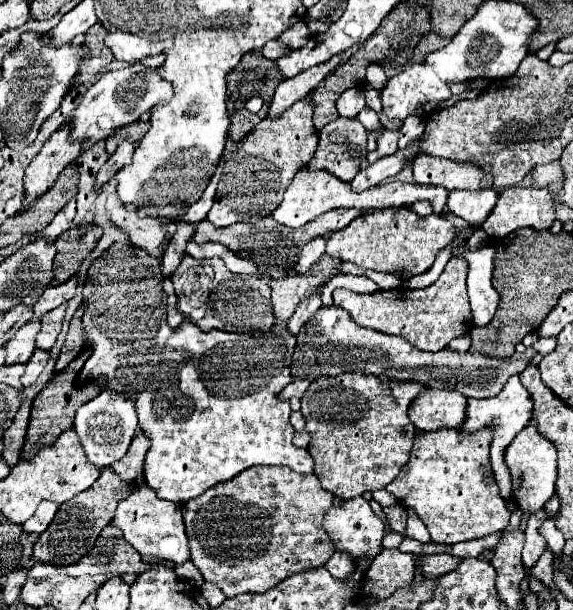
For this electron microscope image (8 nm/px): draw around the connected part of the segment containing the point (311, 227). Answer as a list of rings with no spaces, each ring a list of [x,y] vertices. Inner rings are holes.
[[[338,208],[338,210],[332,210],[332,212],[326,212],[324,216],[318,216],[316,220],[308,222],[306,226],[302,228],[288,228],[288,226],[282,226],[278,224],[272,216],[266,216],[262,218],[258,224],[250,226],[250,224],[244,224],[244,222],[238,222],[238,224],[232,224],[228,228],[216,228],[214,224],[210,224],[208,220],[202,220],[198,226],[196,226],[196,234],[192,236],[194,242],[220,242],[224,246],[228,246],[234,254],[238,256],[246,256],[246,258],[252,258],[258,268],[260,268],[260,274],[264,278],[282,278],[282,276],[288,276],[292,272],[292,264],[296,264],[298,260],[298,254],[300,254],[300,248],[316,238],[316,236],[324,236],[326,232],[334,232],[334,230],[340,230],[344,226],[348,226],[354,218],[358,218],[362,214],[362,210],[344,210],[344,208]]]

